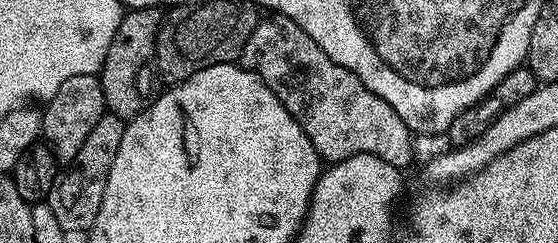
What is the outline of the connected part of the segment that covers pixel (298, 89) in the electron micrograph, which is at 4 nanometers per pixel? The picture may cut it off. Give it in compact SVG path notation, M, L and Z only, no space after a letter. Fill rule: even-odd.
M279 16L257 21L246 48L242 62L247 69L267 84L270 92L298 120L302 132L314 144L325 163L335 164L350 156L373 154L386 160L391 166L405 168L412 162L414 135L407 124L370 88L358 80L346 68L334 64L294 20Z

